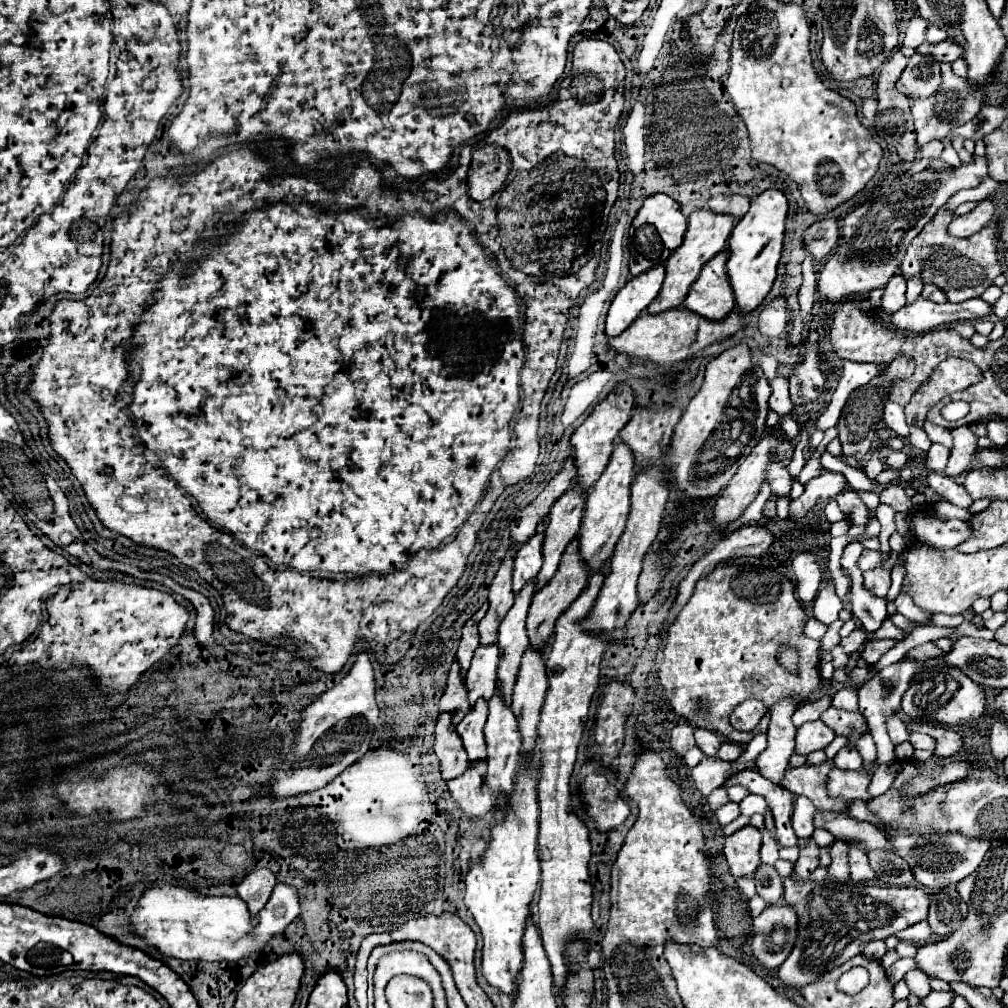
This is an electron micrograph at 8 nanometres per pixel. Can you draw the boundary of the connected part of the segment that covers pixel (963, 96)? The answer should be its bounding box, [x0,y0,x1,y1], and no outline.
[912,63,984,147]

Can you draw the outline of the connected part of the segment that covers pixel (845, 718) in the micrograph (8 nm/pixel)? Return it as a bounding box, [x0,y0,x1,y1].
[820,707,868,735]

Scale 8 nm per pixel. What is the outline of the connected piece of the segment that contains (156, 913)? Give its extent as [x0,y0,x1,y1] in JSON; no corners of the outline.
[130,883,300,961]

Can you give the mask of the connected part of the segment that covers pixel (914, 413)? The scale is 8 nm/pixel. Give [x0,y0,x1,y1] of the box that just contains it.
[906,359,982,427]

